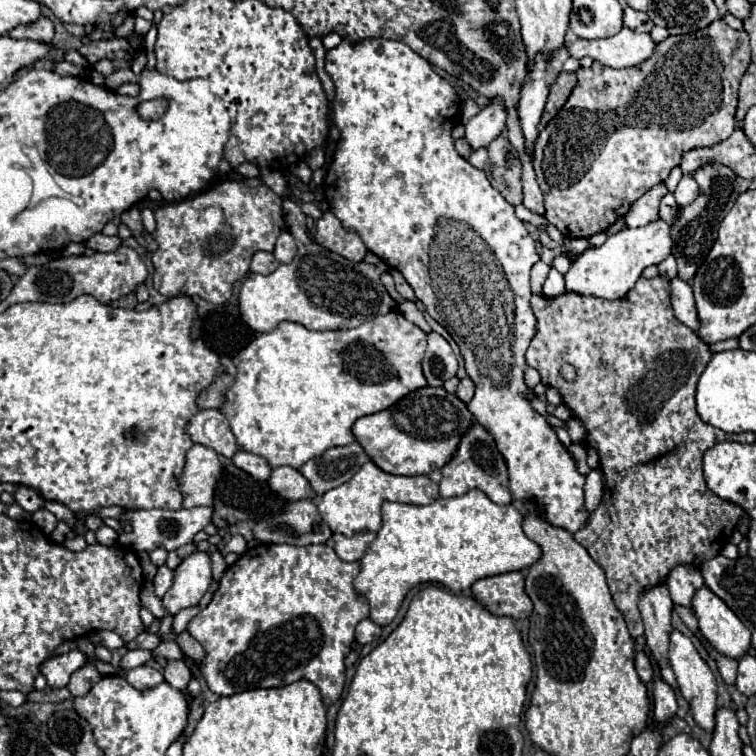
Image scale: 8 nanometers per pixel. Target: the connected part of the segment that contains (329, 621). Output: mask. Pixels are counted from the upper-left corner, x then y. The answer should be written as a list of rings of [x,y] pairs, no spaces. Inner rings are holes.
[[[258,544],[246,550],[224,572],[210,604],[188,622],[188,632],[206,650],[200,674],[208,682],[208,688],[218,696],[232,696],[254,688],[280,688],[298,680],[310,680],[320,690],[324,706],[338,702],[346,684],[344,658],[352,650],[354,628],[360,620],[368,618],[368,602],[352,586],[358,570],[358,562],[338,560],[336,552],[326,544],[304,548]]]

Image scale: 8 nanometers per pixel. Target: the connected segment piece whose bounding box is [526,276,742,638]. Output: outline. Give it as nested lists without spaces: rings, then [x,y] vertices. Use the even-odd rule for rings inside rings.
[[[656,276],[656,278],[640,278],[636,282],[636,286],[628,292],[628,296],[624,300],[602,300],[602,298],[592,298],[592,296],[582,296],[582,294],[574,294],[574,292],[564,292],[556,298],[548,298],[548,296],[542,296],[542,294],[534,294],[532,300],[532,310],[538,318],[538,334],[534,336],[534,340],[530,342],[530,348],[526,352],[526,364],[530,368],[536,368],[542,376],[542,384],[544,386],[552,386],[556,388],[562,398],[564,398],[564,404],[570,408],[572,416],[584,424],[586,428],[586,438],[582,440],[582,444],[586,448],[594,448],[598,452],[598,458],[600,458],[600,472],[604,476],[604,496],[602,496],[602,502],[600,506],[588,516],[588,524],[582,526],[574,538],[578,544],[582,544],[588,554],[604,568],[606,572],[606,578],[608,578],[608,586],[610,586],[610,592],[612,592],[612,598],[614,598],[614,604],[618,606],[618,610],[622,612],[626,624],[628,624],[628,630],[630,630],[630,636],[636,638],[640,634],[644,634],[644,624],[642,624],[642,618],[640,618],[640,610],[638,610],[638,598],[642,596],[642,590],[650,590],[650,586],[660,586],[666,582],[670,570],[678,564],[688,564],[688,566],[696,566],[700,568],[702,562],[718,556],[722,552],[722,548],[730,542],[732,538],[732,532],[736,528],[736,522],[738,518],[742,516],[742,508],[738,508],[736,504],[730,504],[730,502],[724,502],[722,498],[718,498],[716,494],[712,494],[708,488],[706,488],[706,482],[704,482],[704,476],[702,476],[702,456],[708,448],[712,448],[714,444],[718,442],[724,442],[724,440],[730,440],[730,436],[710,424],[704,424],[700,420],[700,416],[696,414],[696,402],[694,402],[694,394],[696,394],[696,384],[698,384],[698,378],[700,374],[704,372],[706,364],[710,362],[712,358],[712,352],[710,348],[700,342],[694,334],[694,330],[690,330],[688,326],[684,326],[674,314],[672,314],[672,306],[670,306],[670,280],[666,276]],[[564,364],[572,364],[576,368],[576,380],[574,382],[566,382],[562,380],[560,376],[560,368]]]

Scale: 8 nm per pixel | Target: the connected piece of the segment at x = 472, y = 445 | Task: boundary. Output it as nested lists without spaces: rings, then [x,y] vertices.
[[[472,422],[468,432],[462,436],[452,460],[444,464],[442,468],[442,480],[440,480],[440,496],[442,498],[454,498],[462,496],[468,490],[482,490],[492,502],[496,504],[512,504],[512,494],[508,488],[508,470],[502,454],[498,454],[498,448],[494,446],[494,438],[490,438],[490,432],[480,424]]]

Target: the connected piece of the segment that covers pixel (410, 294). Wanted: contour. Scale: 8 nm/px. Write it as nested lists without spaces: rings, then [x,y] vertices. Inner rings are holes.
[[[392,270],[390,272],[394,276],[394,282],[396,282],[396,290],[406,298],[406,300],[416,300],[414,298],[414,290],[410,288],[410,284],[404,280],[404,276],[398,272],[398,270]]]

